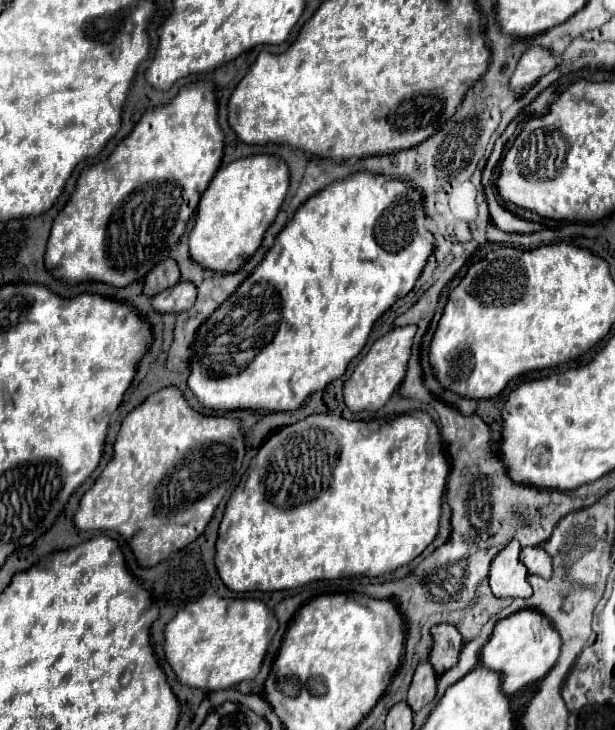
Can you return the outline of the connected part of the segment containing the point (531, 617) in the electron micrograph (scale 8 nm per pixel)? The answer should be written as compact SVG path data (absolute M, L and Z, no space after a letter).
M521 610L495 624L491 638L479 650L479 664L501 674L501 690L503 694L511 696L523 686L539 682L557 662L559 654L559 634L555 634L551 622L547 622L547 618L543 618L543 614L539 614L537 610Z

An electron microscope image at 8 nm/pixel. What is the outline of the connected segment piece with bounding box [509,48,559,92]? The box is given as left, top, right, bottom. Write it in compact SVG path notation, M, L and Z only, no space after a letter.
M529 48L519 60L519 64L509 80L509 88L513 92L531 88L543 74L555 70L557 60L559 58L555 54L551 54L551 50L547 50L547 48Z

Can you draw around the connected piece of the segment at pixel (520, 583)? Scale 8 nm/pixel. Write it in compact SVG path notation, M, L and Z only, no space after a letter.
M511 540L491 562L491 572L489 572L489 584L495 596L499 598L529 598L533 594L531 584L527 582L527 568L519 562L519 542Z

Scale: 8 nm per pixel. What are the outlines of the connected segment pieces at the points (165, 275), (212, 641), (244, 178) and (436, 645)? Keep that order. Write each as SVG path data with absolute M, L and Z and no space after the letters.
M167 258L163 262L159 262L147 276L143 282L143 294L147 296L155 296L171 286L175 286L179 282L179 266L175 266L173 258Z
M207 596L181 608L165 626L165 658L183 686L207 692L225 690L257 676L277 628L277 618L259 600Z
M257 154L221 166L197 206L195 224L189 234L191 260L213 272L237 272L261 246L263 234L275 220L287 188L289 168L277 156Z
M453 624L433 626L431 636L433 636L433 646L429 652L429 662L435 666L437 674L443 674L445 670L455 666L457 656L463 648L463 638Z

